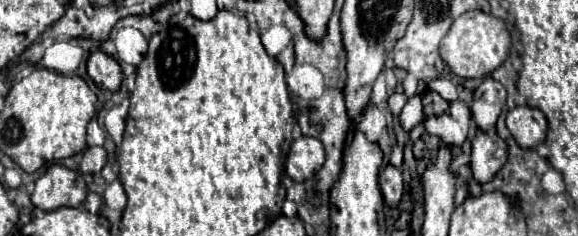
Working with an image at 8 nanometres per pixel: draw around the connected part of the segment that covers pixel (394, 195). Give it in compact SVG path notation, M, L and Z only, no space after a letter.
M387 165L379 175L379 187L383 193L383 199L389 207L397 207L403 195L403 177L401 171L393 165Z

